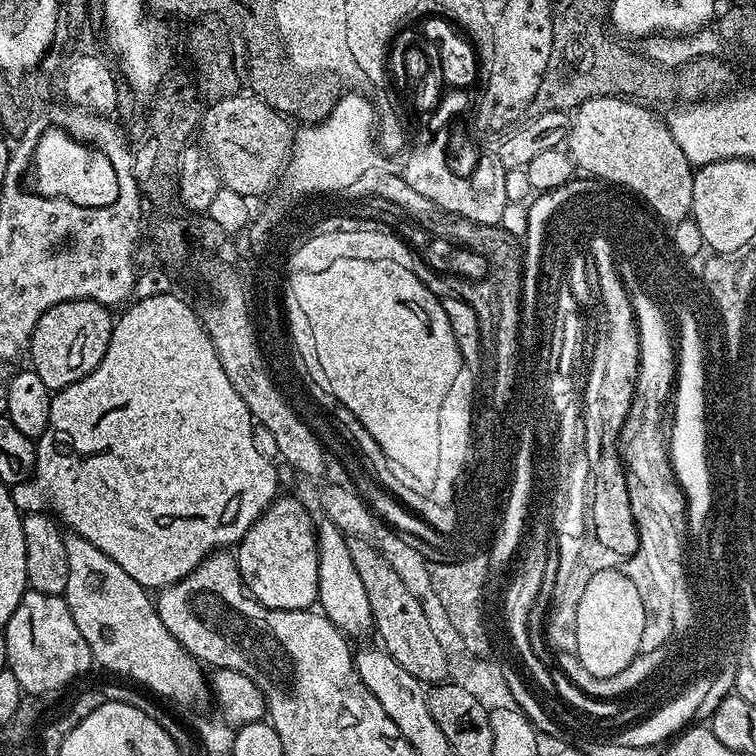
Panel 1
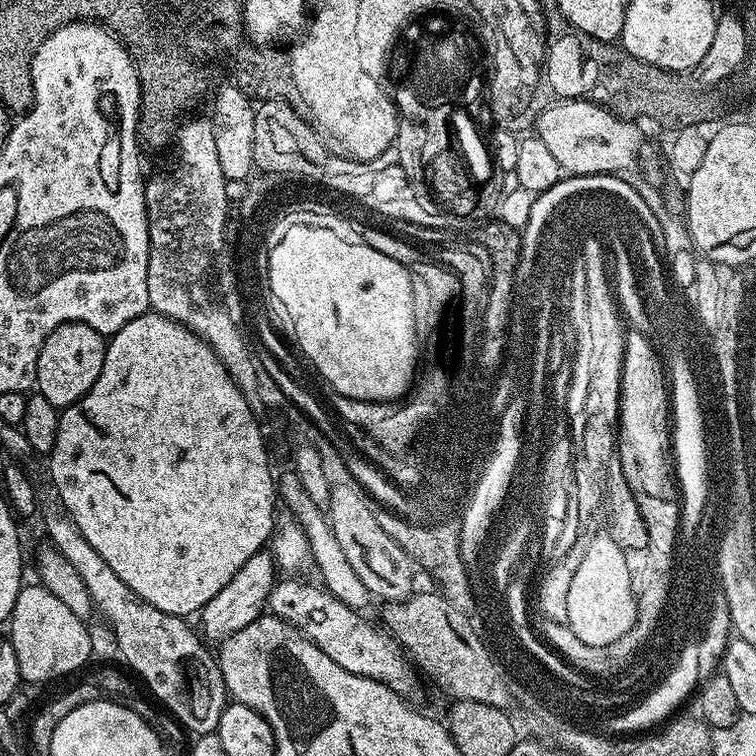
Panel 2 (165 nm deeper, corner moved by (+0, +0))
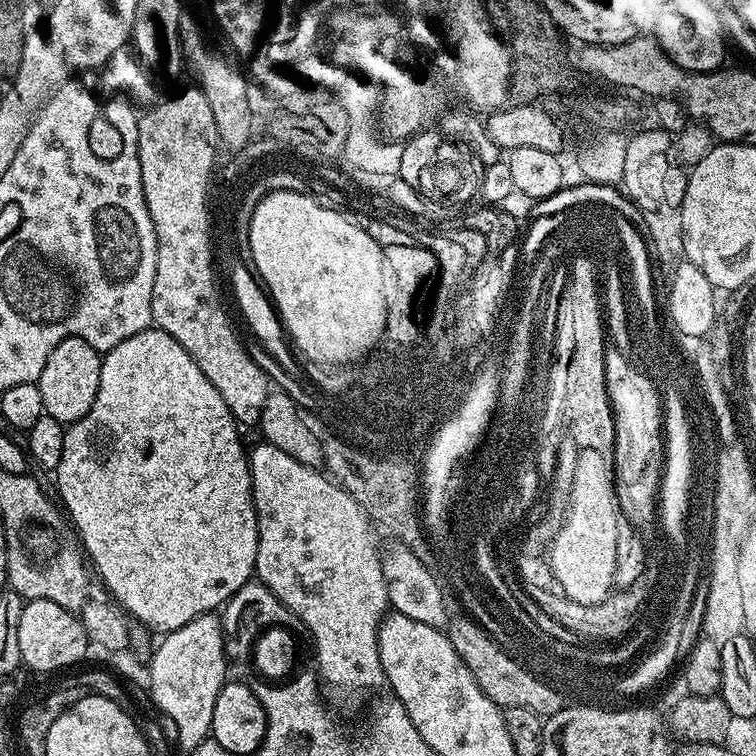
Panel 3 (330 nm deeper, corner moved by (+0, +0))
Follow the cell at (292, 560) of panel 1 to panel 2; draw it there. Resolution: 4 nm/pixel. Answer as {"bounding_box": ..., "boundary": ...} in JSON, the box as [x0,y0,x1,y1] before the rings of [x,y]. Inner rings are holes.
{"bounding_box":[198,550,278,642],"boundary":[[[261,550],[253,554],[246,566],[242,566],[242,570],[238,570],[238,574],[234,574],[234,578],[230,578],[230,582],[226,582],[226,586],[222,586],[222,590],[218,590],[218,594],[214,594],[214,598],[210,598],[210,602],[206,602],[206,606],[200,609],[198,628],[203,639],[208,642],[219,642],[250,626],[250,622],[257,620],[265,611],[268,595],[277,579],[278,569],[271,551]]]}

